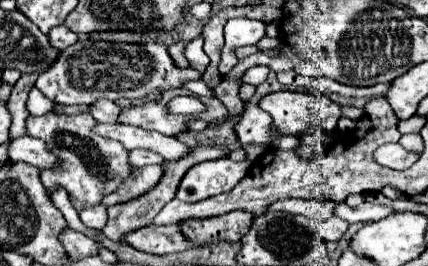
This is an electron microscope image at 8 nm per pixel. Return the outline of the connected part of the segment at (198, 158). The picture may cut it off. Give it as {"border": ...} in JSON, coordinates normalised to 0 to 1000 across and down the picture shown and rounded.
{"border":[[[458,553],[458,560],[449,560],[449,583],[435,583],[435,590],[421,598],[416,613],[393,613],[393,605],[388,605],[388,613],[383,613],[383,673],[369,688],[364,711],[346,718],[346,733],[327,733],[327,748],[308,748],[308,763],[280,763],[280,771],[271,771],[271,778],[252,778],[252,838],[243,846],[238,876],[243,876],[252,898],[262,898],[262,906],[290,914],[290,891],[294,891],[299,876],[322,868],[322,861],[350,846],[355,823],[369,808],[369,793],[374,793],[397,748],[407,748],[407,733],[411,733],[411,718],[416,718],[416,703],[421,703],[425,665],[435,658],[435,643],[439,643],[449,620],[463,620],[463,613],[472,613],[472,605],[481,605],[481,598],[514,598],[514,590],[523,590],[528,575],[533,575],[533,568],[528,568],[528,560],[514,560],[514,553]]]}

